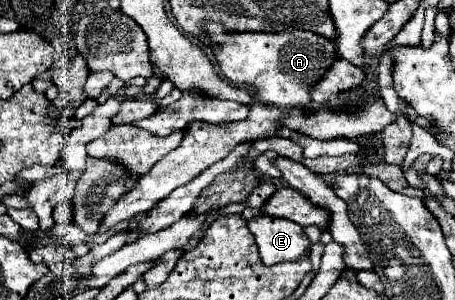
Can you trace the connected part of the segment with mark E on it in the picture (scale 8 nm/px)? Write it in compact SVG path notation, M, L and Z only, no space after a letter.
M263 214L257 220L249 220L249 230L255 236L259 258L265 266L297 262L311 250L311 242L303 226L287 218L271 218Z

